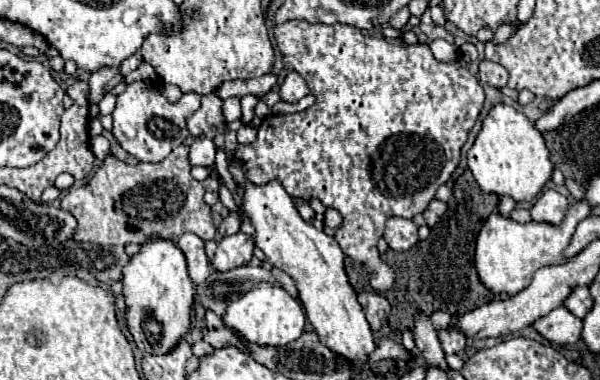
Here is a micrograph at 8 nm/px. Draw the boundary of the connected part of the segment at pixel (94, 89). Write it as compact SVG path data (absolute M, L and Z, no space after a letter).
M104 66L104 70L98 70L96 73L92 73L88 81L88 96L90 96L90 100L98 102L102 98L102 94L104 94L104 86L116 74L120 74L120 68L114 68L114 66Z

